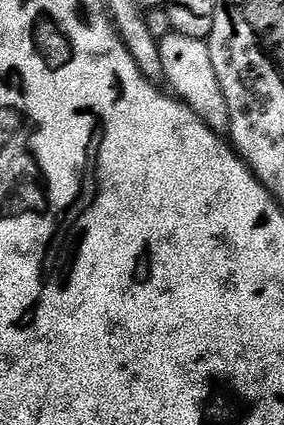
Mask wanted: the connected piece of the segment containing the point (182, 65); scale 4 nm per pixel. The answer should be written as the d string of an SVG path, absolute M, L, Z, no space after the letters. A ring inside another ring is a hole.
M170 32L158 46L160 59L164 62L166 81L171 85L169 88L173 90L178 100L190 106L190 109L196 111L202 121L213 129L229 130L228 103L224 99L224 91L220 91L220 79L216 79L216 67L212 67L209 44L200 39L190 39L188 35Z

